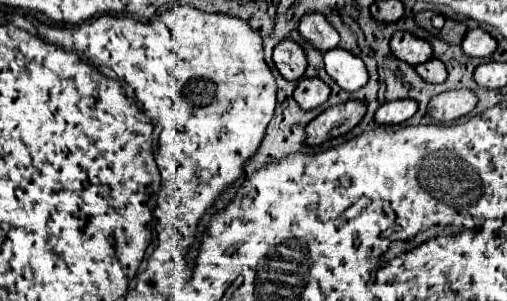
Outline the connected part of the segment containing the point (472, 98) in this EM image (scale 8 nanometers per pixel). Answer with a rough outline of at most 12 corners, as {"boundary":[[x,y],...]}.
{"boundary":[[456,88],[434,96],[428,114],[454,122],[472,112],[478,96]]}

